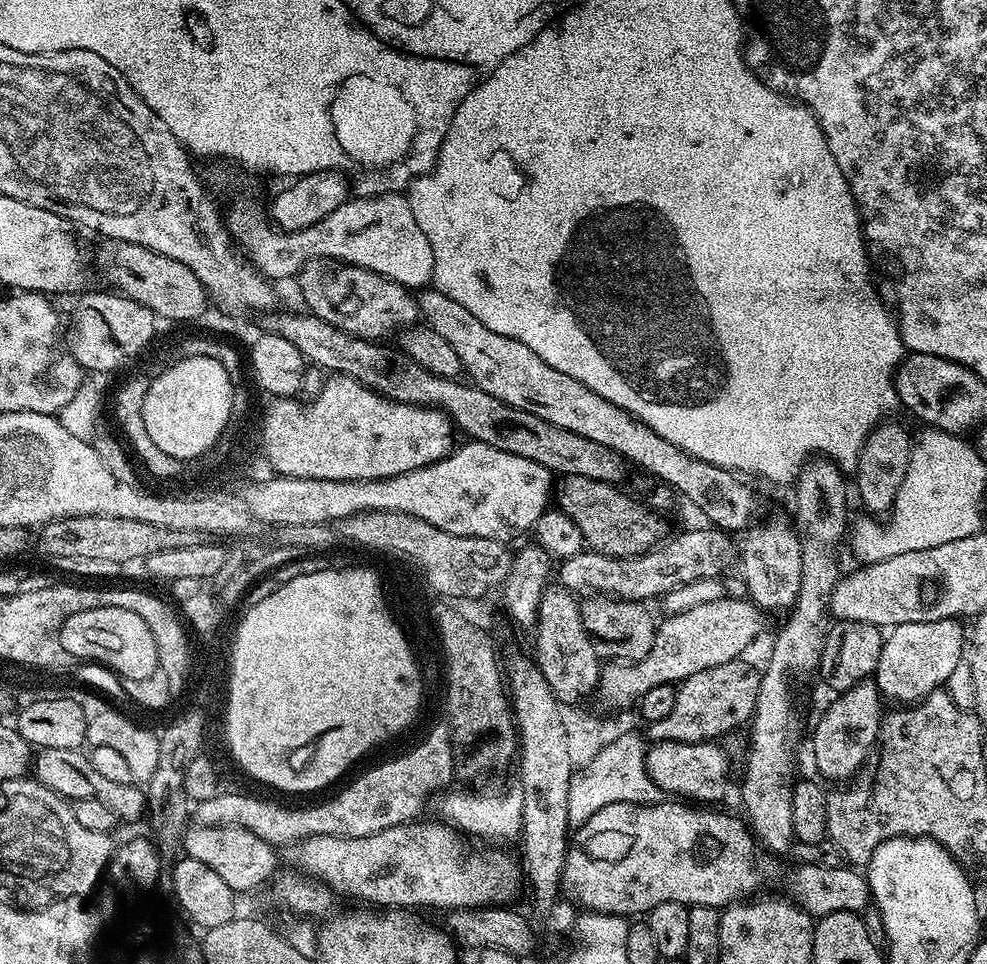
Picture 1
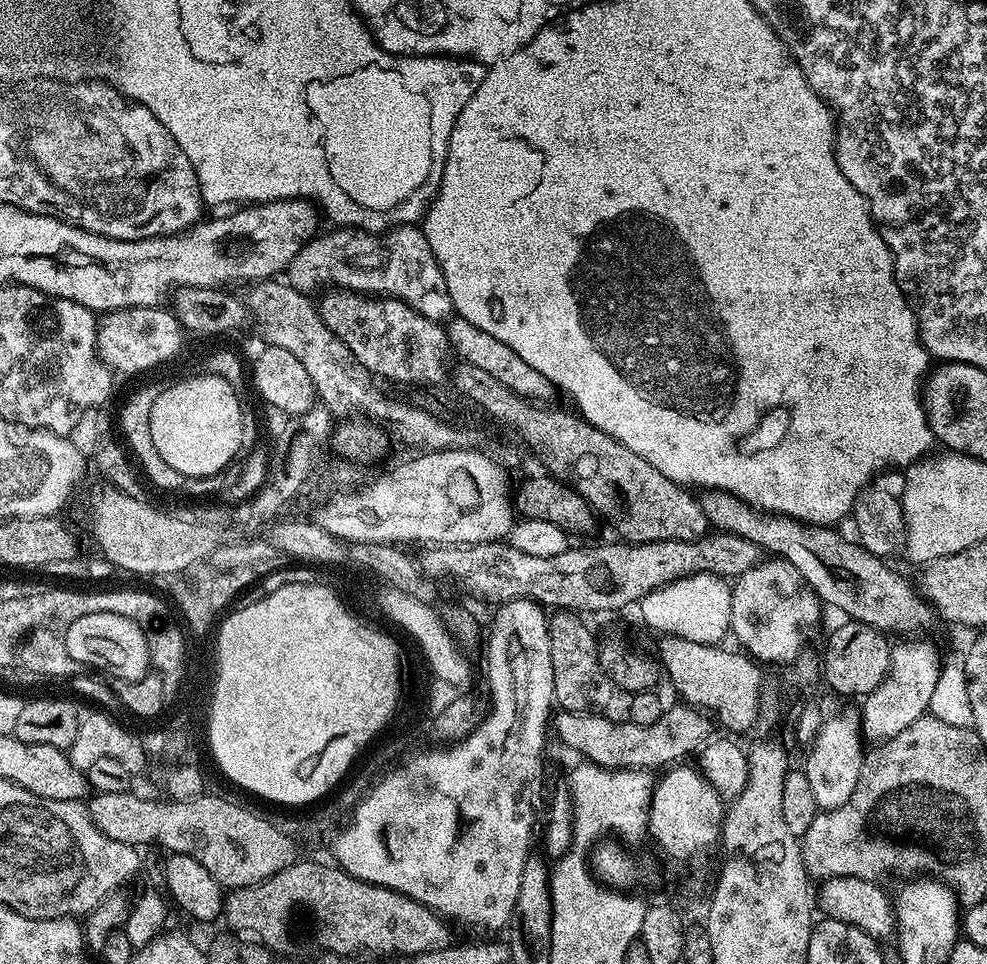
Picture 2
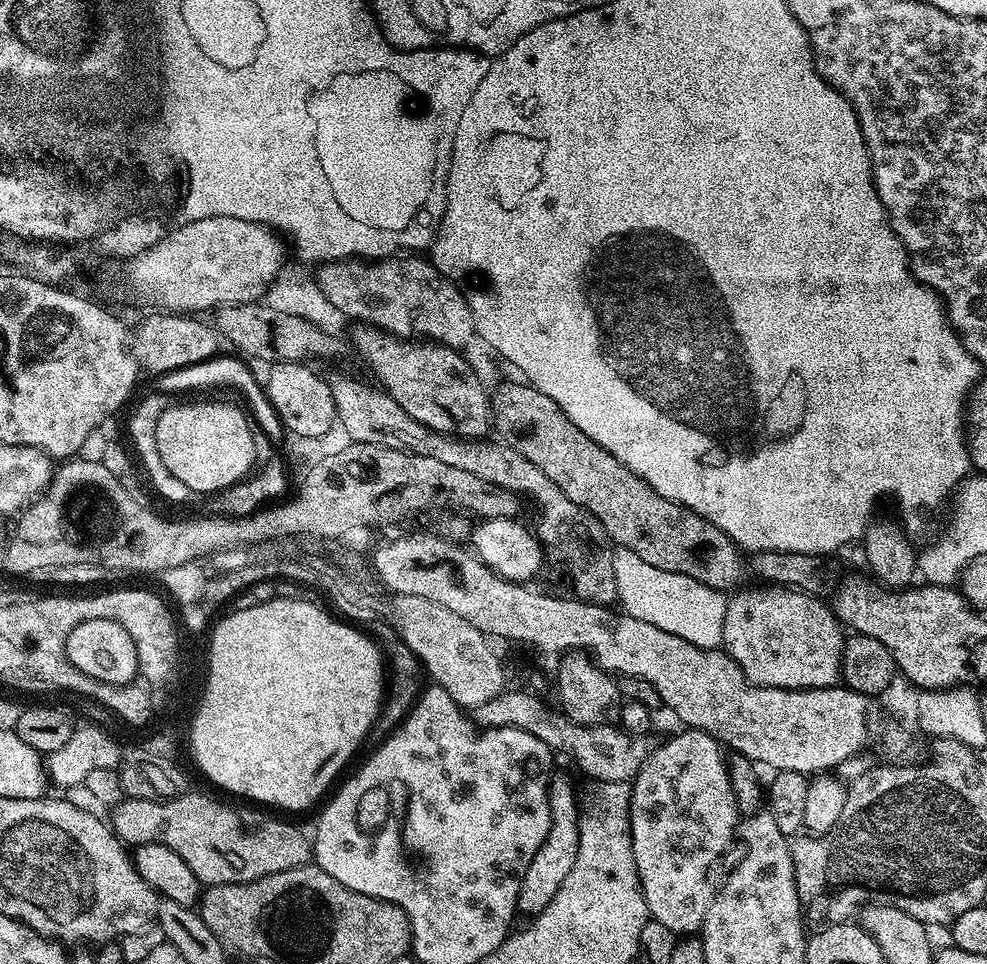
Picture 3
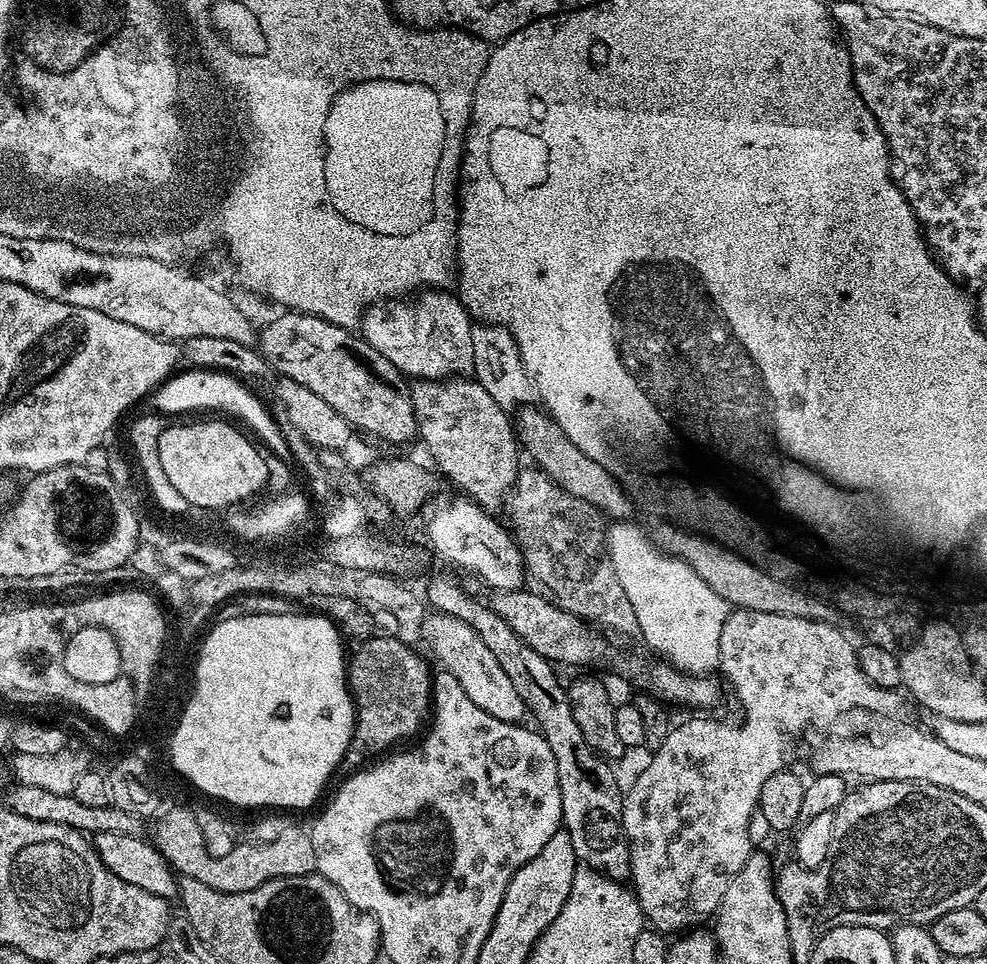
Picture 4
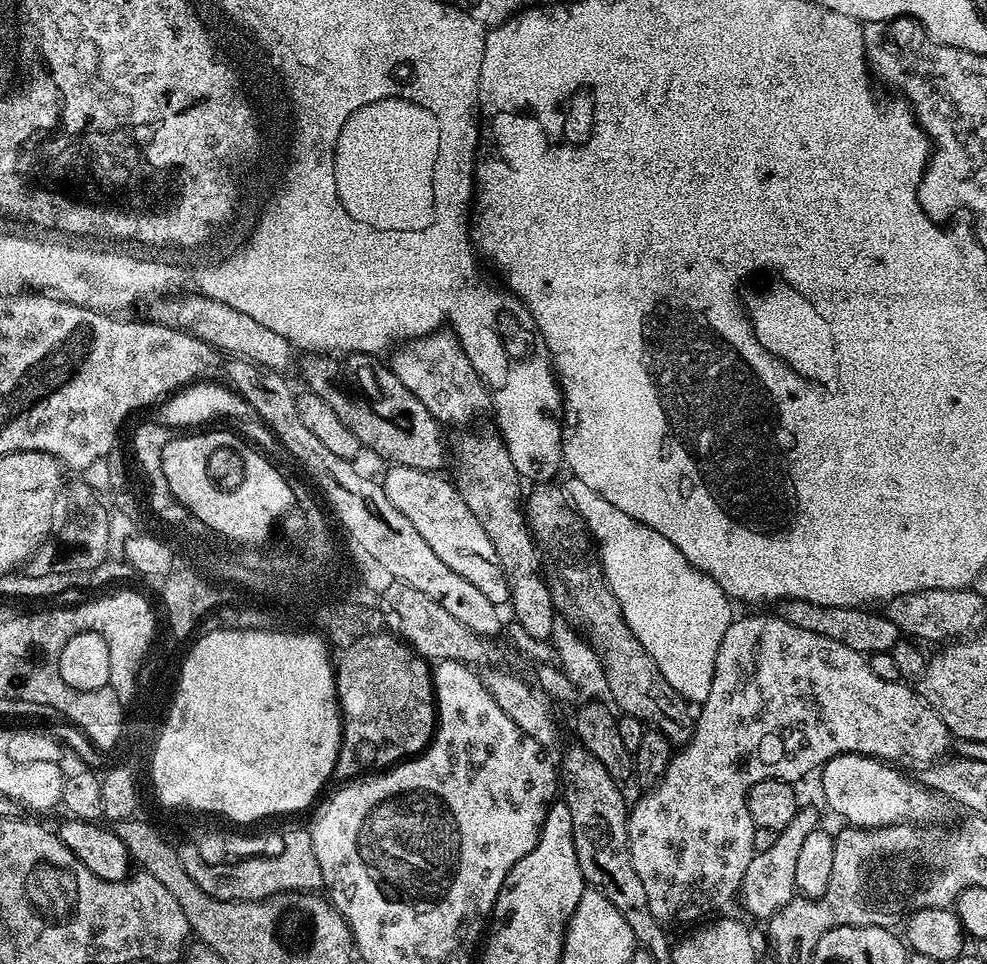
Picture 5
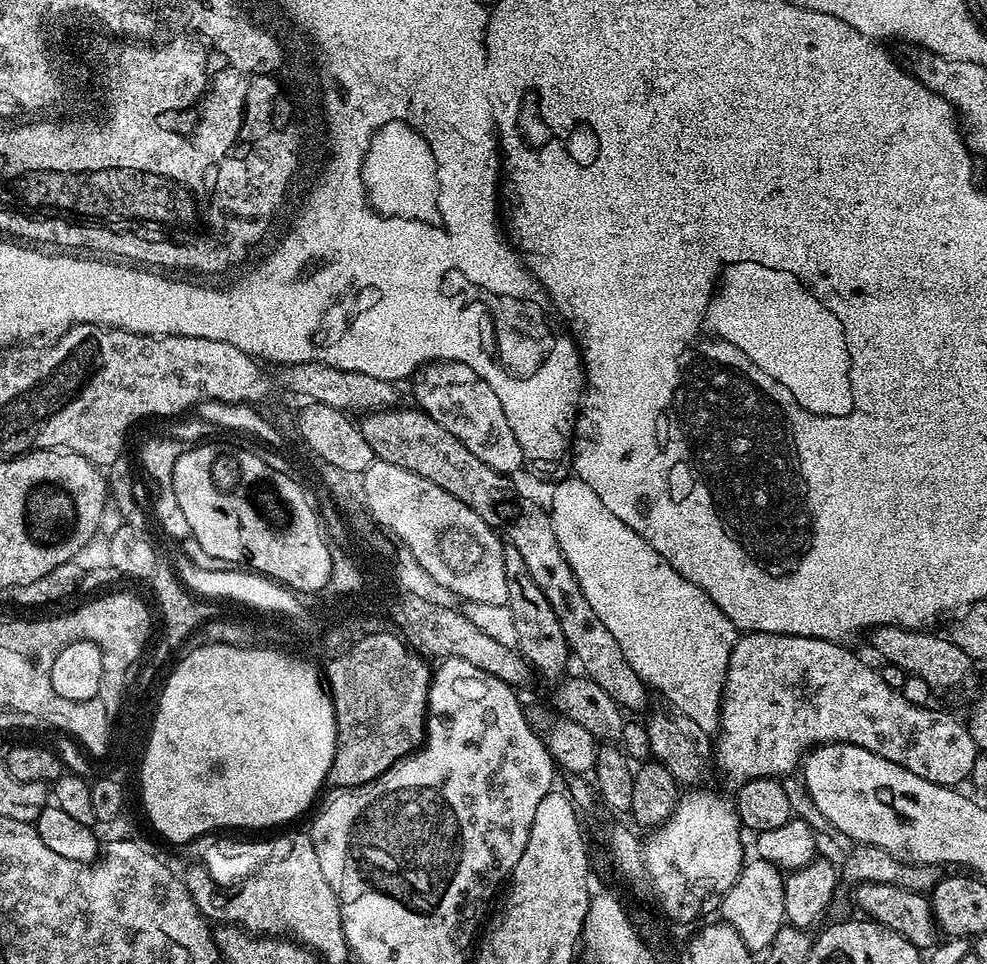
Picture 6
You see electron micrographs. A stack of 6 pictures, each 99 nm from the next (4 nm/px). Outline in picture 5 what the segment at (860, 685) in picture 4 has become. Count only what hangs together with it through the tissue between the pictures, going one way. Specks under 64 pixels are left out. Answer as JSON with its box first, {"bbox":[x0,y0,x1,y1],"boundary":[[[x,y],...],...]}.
{"bbox":[628,614,950,926],"boundary":[[[772,614],[772,616],[740,616],[740,615],[737,615],[737,616],[736,616],[736,617],[735,617],[735,619],[733,619],[733,622],[732,622],[732,625],[731,625],[731,626],[730,626],[730,627],[728,627],[728,629],[727,629],[727,630],[726,630],[726,634],[722,634],[722,646],[718,646],[718,658],[717,658],[717,659],[716,659],[716,661],[715,661],[715,662],[714,662],[714,682],[710,682],[710,694],[706,694],[706,698],[705,698],[705,699],[704,699],[704,703],[703,703],[703,704],[701,704],[701,705],[699,705],[699,708],[698,708],[698,715],[697,715],[697,716],[696,716],[696,717],[695,717],[695,720],[694,720],[694,727],[693,727],[693,730],[692,730],[692,736],[691,736],[691,738],[690,738],[690,739],[689,739],[689,740],[688,740],[688,742],[687,742],[687,744],[685,744],[685,745],[683,745],[683,747],[681,747],[681,748],[680,748],[680,749],[679,749],[679,751],[677,751],[677,752],[676,752],[676,753],[675,753],[675,755],[673,755],[673,758],[672,758],[672,760],[671,760],[671,761],[670,761],[670,763],[669,763],[669,764],[668,764],[668,765],[667,765],[667,766],[666,766],[666,770],[665,770],[665,771],[664,771],[664,773],[662,773],[662,775],[661,775],[661,776],[660,776],[660,778],[659,778],[659,780],[657,780],[657,781],[656,781],[656,783],[655,783],[655,785],[654,785],[654,787],[653,787],[653,788],[652,788],[652,789],[651,789],[651,790],[648,790],[648,791],[645,791],[645,792],[648,792],[648,793],[646,793],[646,794],[645,794],[645,796],[644,796],[644,797],[642,797],[642,798],[641,798],[641,800],[640,800],[640,801],[638,801],[638,802],[637,802],[637,804],[635,804],[635,803],[633,803],[633,804],[632,804],[632,805],[631,805],[631,808],[630,808],[630,811],[629,811],[629,813],[628,813],[628,837],[629,837],[629,838],[630,838],[630,858],[634,858],[634,871],[635,871],[635,872],[637,872],[637,873],[638,873],[638,878],[639,878],[639,879],[640,879],[640,880],[641,880],[641,881],[642,881],[642,886],[646,886],[646,902],[647,902],[647,903],[648,903],[648,905],[649,905],[649,906],[650,906],[650,914],[654,914],[654,918],[655,918],[655,919],[656,919],[656,920],[657,920],[657,921],[658,921],[658,922],[659,922],[659,924],[663,924],[663,925],[665,925],[665,926],[671,926],[671,924],[686,924],[686,925],[685,925],[685,926],[688,926],[688,925],[691,925],[691,924],[692,924],[692,923],[693,923],[693,922],[700,922],[700,921],[703,921],[703,920],[704,920],[704,919],[705,919],[705,918],[708,918],[708,917],[711,917],[711,916],[712,916],[712,915],[713,915],[713,914],[716,914],[716,913],[712,913],[712,914],[711,914],[711,912],[716,912],[716,911],[718,911],[718,910],[719,910],[719,908],[720,908],[720,907],[722,907],[722,906],[723,906],[723,904],[728,904],[728,903],[730,903],[730,902],[731,902],[731,900],[732,900],[732,899],[734,899],[734,900],[736,900],[736,899],[737,899],[737,896],[738,896],[738,893],[739,893],[739,890],[740,890],[740,888],[741,888],[741,884],[742,884],[742,882],[743,882],[743,874],[745,874],[745,873],[746,873],[746,868],[747,868],[747,866],[749,866],[749,865],[750,865],[750,862],[751,862],[751,860],[752,860],[752,857],[753,857],[753,856],[754,856],[754,855],[756,855],[756,853],[757,853],[757,852],[756,852],[756,850],[755,850],[755,848],[754,848],[754,832],[755,832],[755,830],[756,830],[756,828],[757,828],[757,827],[756,827],[756,824],[755,824],[755,822],[754,822],[754,821],[753,821],[753,820],[752,820],[752,819],[751,819],[751,818],[750,818],[750,810],[749,810],[749,809],[748,809],[748,807],[747,807],[747,806],[746,806],[746,798],[747,798],[747,797],[748,797],[748,791],[749,791],[749,790],[750,790],[750,786],[754,786],[754,782],[762,782],[762,781],[763,781],[763,780],[786,780],[786,781],[789,781],[789,782],[797,782],[797,781],[796,781],[796,780],[800,780],[800,779],[802,779],[802,778],[803,778],[803,776],[808,776],[808,775],[810,775],[810,774],[811,774],[811,772],[812,772],[812,771],[813,771],[813,772],[812,772],[812,775],[813,775],[813,773],[815,773],[815,772],[816,772],[816,771],[817,771],[817,770],[819,770],[819,769],[821,769],[821,768],[823,768],[823,766],[824,766],[824,763],[826,763],[826,761],[827,761],[827,760],[833,760],[833,759],[834,759],[834,757],[835,757],[835,756],[840,756],[840,755],[841,755],[841,754],[842,754],[842,753],[844,753],[844,752],[857,752],[857,753],[858,753],[858,755],[859,755],[859,756],[874,756],[874,757],[876,757],[876,759],[878,759],[878,760],[883,760],[883,761],[885,761],[885,762],[887,762],[887,763],[889,763],[889,764],[891,764],[891,765],[893,765],[893,766],[903,766],[903,767],[904,767],[904,768],[905,768],[905,769],[907,769],[907,768],[906,768],[906,767],[908,767],[908,768],[916,768],[916,769],[915,769],[915,770],[923,770],[923,769],[925,769],[925,768],[927,768],[927,767],[928,767],[928,765],[930,765],[930,764],[934,764],[934,763],[937,763],[937,762],[939,762],[939,761],[941,761],[941,760],[943,760],[943,759],[945,759],[945,756],[946,756],[946,753],[947,753],[947,752],[944,752],[944,751],[946,751],[946,750],[947,750],[947,748],[948,748],[948,740],[949,740],[949,741],[950,741],[950,733],[949,733],[949,730],[948,730],[948,727],[946,727],[946,725],[944,725],[944,723],[943,723],[943,722],[942,722],[942,718],[938,718],[938,714],[937,714],[937,713],[936,713],[936,712],[935,712],[935,711],[934,711],[934,709],[932,709],[932,707],[931,707],[931,706],[930,706],[930,705],[928,705],[928,703],[927,703],[927,702],[925,702],[925,700],[924,700],[924,699],[922,699],[922,698],[921,698],[921,697],[920,697],[920,696],[919,696],[919,695],[917,695],[917,693],[916,693],[916,692],[915,692],[915,691],[913,691],[913,689],[912,689],[912,692],[913,692],[913,693],[912,693],[912,692],[911,692],[911,690],[910,690],[910,689],[908,689],[908,688],[911,688],[911,687],[909,687],[909,685],[908,685],[908,684],[907,684],[907,683],[904,683],[904,682],[901,682],[901,681],[900,681],[900,680],[883,680],[883,679],[882,679],[882,678],[878,678],[878,674],[874,674],[874,673],[873,673],[873,672],[872,672],[872,671],[871,671],[871,670],[870,670],[870,666],[869,666],[869,665],[868,665],[868,657],[867,657],[867,656],[865,656],[865,655],[864,655],[864,653],[863,653],[863,652],[855,652],[855,651],[854,651],[854,650],[850,650],[850,646],[842,646],[842,642],[834,642],[834,638],[826,638],[826,637],[825,637],[825,636],[823,636],[823,635],[822,635],[822,634],[814,634],[814,630],[802,630],[802,626],[794,626],[794,625],[793,625],[793,624],[791,624],[791,623],[790,623],[790,622],[786,622],[786,621],[785,621],[785,620],[784,620],[784,619],[783,619],[783,618],[782,618],[782,617],[780,617],[780,616],[779,616],[779,614]]]}

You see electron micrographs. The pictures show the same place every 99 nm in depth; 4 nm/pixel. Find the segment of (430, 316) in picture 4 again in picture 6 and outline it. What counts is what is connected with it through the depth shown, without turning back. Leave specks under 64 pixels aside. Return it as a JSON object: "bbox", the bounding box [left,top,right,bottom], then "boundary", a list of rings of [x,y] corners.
{"bbox":[414,360,526,474],"boundary":[[[437,360],[424,365],[414,377],[416,383],[416,400],[420,411],[425,412],[438,426],[450,430],[470,454],[482,458],[486,466],[495,472],[513,474],[526,464],[522,446],[518,446],[518,438],[514,438],[514,430],[510,422],[506,422],[506,410],[502,410],[502,402],[498,402],[498,394],[490,390],[490,386],[470,366],[459,364],[453,360]]]}

